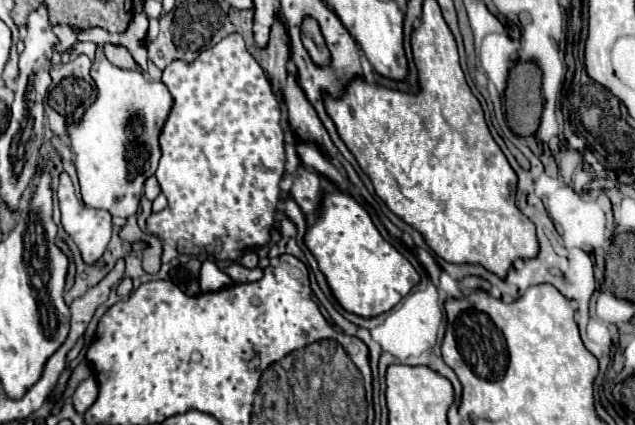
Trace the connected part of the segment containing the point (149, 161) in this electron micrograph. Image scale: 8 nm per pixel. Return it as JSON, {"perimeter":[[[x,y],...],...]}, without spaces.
{"perimeter":[[[99,48],[91,78],[97,86],[95,102],[79,122],[67,122],[67,138],[75,154],[75,168],[83,202],[93,208],[107,208],[113,216],[133,216],[139,208],[143,184],[155,174],[161,148],[159,134],[171,112],[173,100],[163,82],[151,82],[141,70],[113,66]]]}

